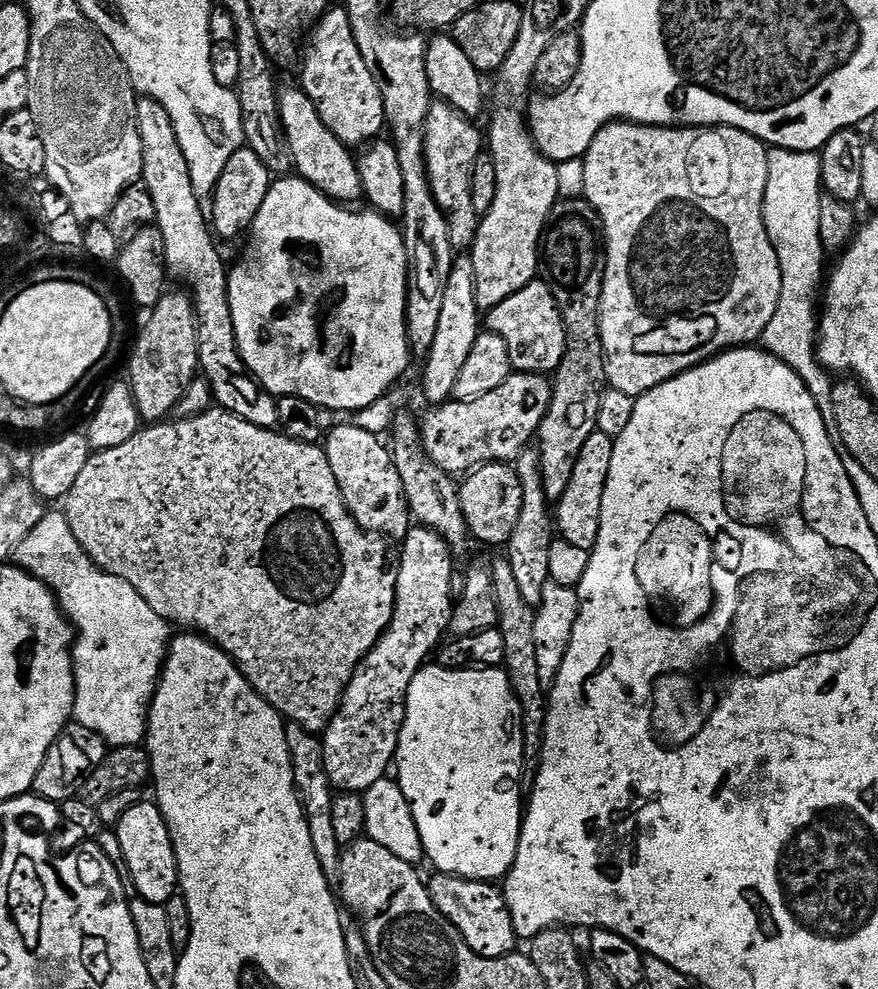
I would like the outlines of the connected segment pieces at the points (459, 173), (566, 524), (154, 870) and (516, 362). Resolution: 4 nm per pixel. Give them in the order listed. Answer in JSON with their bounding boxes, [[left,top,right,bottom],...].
[[424,102,486,250],[554,431,613,553],[114,802,180,905],[486,278,568,374]]

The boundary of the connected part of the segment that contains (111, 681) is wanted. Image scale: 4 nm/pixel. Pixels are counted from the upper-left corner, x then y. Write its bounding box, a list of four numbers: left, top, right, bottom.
[14,511,174,749]

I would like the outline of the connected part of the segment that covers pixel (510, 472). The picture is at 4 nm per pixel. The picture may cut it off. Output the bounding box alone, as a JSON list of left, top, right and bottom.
[459,462,522,545]

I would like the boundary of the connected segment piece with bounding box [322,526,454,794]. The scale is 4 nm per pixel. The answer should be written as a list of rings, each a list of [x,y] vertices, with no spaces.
[[[423,526],[409,527],[407,536],[403,537],[402,544],[404,549],[399,549],[398,552],[398,586],[396,587],[396,605],[394,606],[394,614],[392,615],[392,621],[390,626],[385,630],[384,637],[381,638],[374,647],[364,655],[363,662],[356,667],[356,673],[353,674],[352,680],[344,690],[343,696],[340,697],[340,706],[336,709],[334,718],[328,727],[322,734],[322,743],[324,745],[324,769],[328,775],[329,782],[332,783],[333,789],[337,793],[341,792],[355,792],[357,794],[363,794],[373,784],[380,779],[389,775],[390,769],[393,767],[396,758],[396,747],[400,741],[400,731],[404,725],[404,715],[406,714],[406,698],[408,697],[408,691],[410,690],[410,682],[414,678],[414,674],[418,674],[418,670],[429,663],[430,657],[428,656],[437,651],[441,647],[442,641],[449,635],[452,627],[452,610],[454,607],[454,588],[452,592],[452,559],[454,559],[454,553],[449,548],[448,543],[444,541],[435,532],[433,528],[426,528]]]

